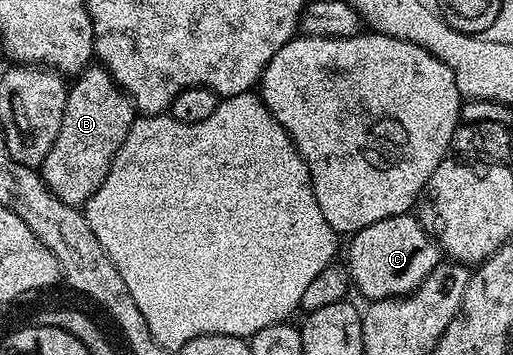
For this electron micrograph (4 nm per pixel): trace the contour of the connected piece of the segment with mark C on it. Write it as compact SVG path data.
M412 213L394 215L351 234L346 268L351 284L369 302L403 296L417 289L442 260L442 250Z

